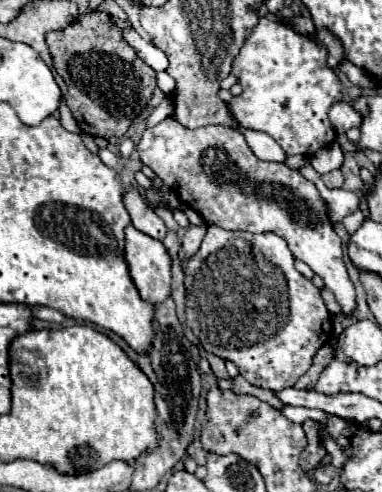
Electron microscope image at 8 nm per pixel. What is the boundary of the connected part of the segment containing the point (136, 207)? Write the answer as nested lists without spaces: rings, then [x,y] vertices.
[[[130,187],[124,193],[122,201],[124,201],[124,205],[132,217],[132,223],[138,231],[142,231],[154,239],[160,239],[160,241],[164,239],[164,235],[168,231],[164,221],[154,213],[154,209],[146,203],[146,199],[140,195],[140,191],[136,187]]]

